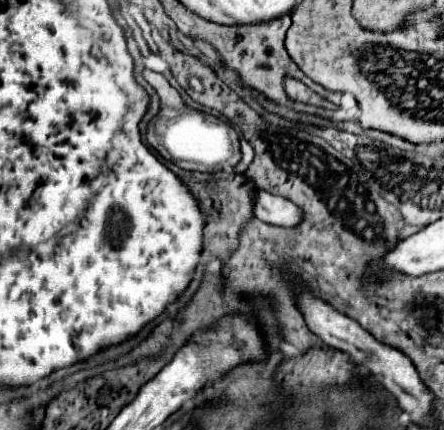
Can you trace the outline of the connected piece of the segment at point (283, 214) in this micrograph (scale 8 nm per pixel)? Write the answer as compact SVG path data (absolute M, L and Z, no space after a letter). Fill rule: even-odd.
M258 190L256 202L254 202L254 212L256 218L272 224L272 226L284 226L284 228L296 228L302 224L302 208L296 206L294 202L282 198L282 196L274 196L268 192Z

